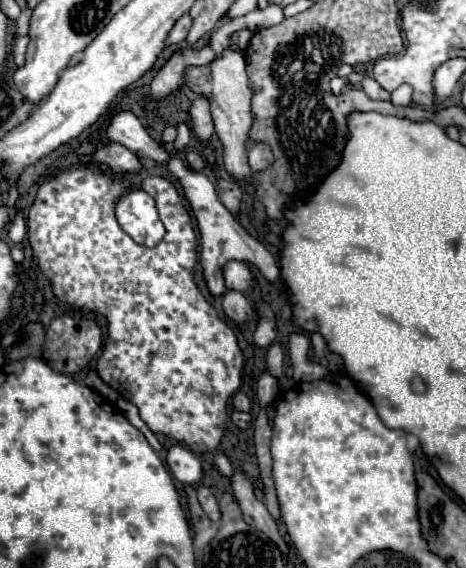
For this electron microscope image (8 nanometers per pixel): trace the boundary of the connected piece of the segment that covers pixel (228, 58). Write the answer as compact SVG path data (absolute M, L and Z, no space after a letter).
M231 43L227 49L211 61L211 65L201 65L201 67L191 67L185 73L185 85L195 91L197 95L203 95L211 103L211 113L213 113L213 123L215 131L223 143L223 161L227 173L237 179L237 181L247 181L251 179L251 169L247 165L247 131L251 127L251 91L247 87L247 73L245 73L245 59L239 49L239 45Z

